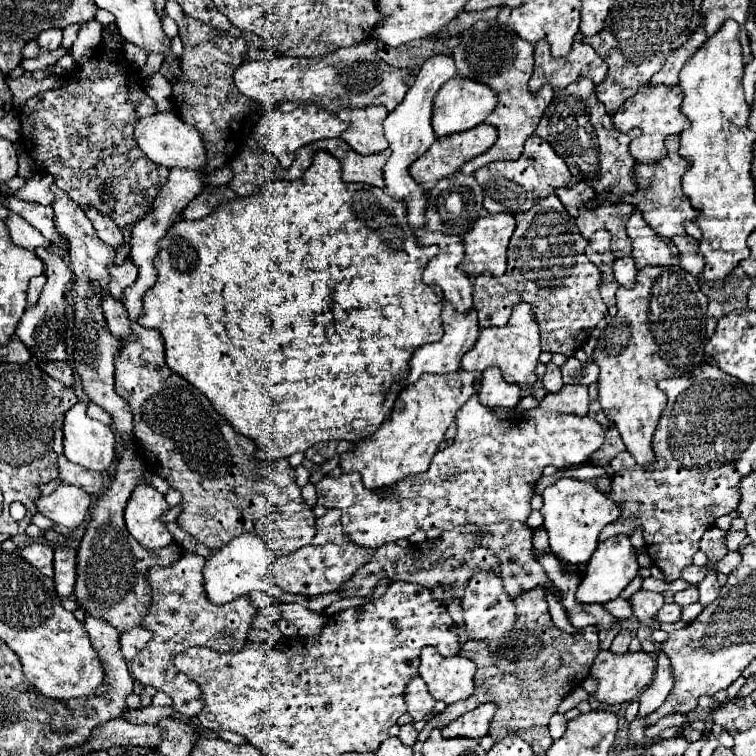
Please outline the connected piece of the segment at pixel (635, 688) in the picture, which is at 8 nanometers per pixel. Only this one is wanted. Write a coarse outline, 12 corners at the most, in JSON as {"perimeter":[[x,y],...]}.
{"perimeter":[[600,652],[590,668],[594,698],[632,702],[650,684],[648,652]]}

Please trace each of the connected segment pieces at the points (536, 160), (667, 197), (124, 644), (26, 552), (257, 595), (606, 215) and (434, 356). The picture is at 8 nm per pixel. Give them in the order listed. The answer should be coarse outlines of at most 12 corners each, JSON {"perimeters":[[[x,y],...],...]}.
{"perimeters":[[[540,136],[476,170],[488,212],[524,212],[572,174]],[[678,136],[668,154],[636,162],[638,190],[624,200],[664,238],[686,234],[682,222],[696,218],[682,192],[688,164]],[[136,626],[120,636],[120,650],[130,662],[152,632]],[[30,544],[20,552],[44,576],[54,574],[54,550]],[[250,592],[250,600],[258,608],[280,602],[264,592]],[[632,204],[582,206],[576,218],[584,238],[600,228],[612,234],[616,258],[630,254],[626,220]],[[442,308],[444,336],[410,360],[406,384],[460,370],[480,334],[474,308]]]}

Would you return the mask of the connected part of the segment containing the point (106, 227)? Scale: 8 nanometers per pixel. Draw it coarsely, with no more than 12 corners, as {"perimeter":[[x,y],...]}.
{"perimeter":[[84,210],[96,234],[106,244],[118,248],[124,244],[120,228],[112,218],[92,210]]}

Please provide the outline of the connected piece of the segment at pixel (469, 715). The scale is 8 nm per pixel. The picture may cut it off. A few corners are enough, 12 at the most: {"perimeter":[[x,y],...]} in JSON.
{"perimeter":[[480,704],[442,730],[444,738],[480,740],[496,704]]}

